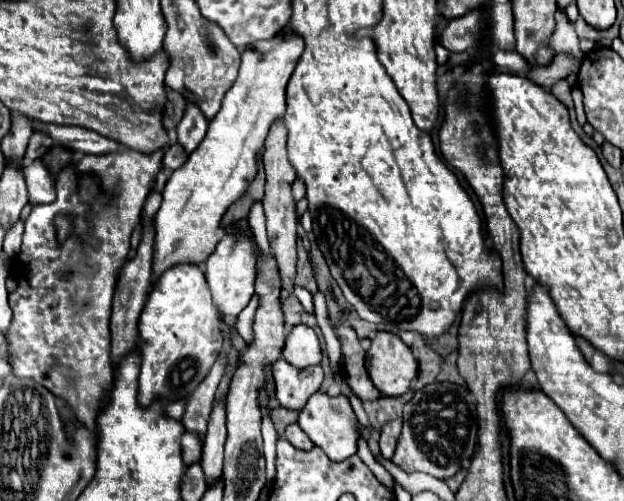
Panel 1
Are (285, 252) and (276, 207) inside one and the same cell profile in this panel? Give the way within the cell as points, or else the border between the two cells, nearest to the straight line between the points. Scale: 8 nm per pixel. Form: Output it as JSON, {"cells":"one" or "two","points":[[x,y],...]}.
{"cells":"one","points":[[281,229]]}

